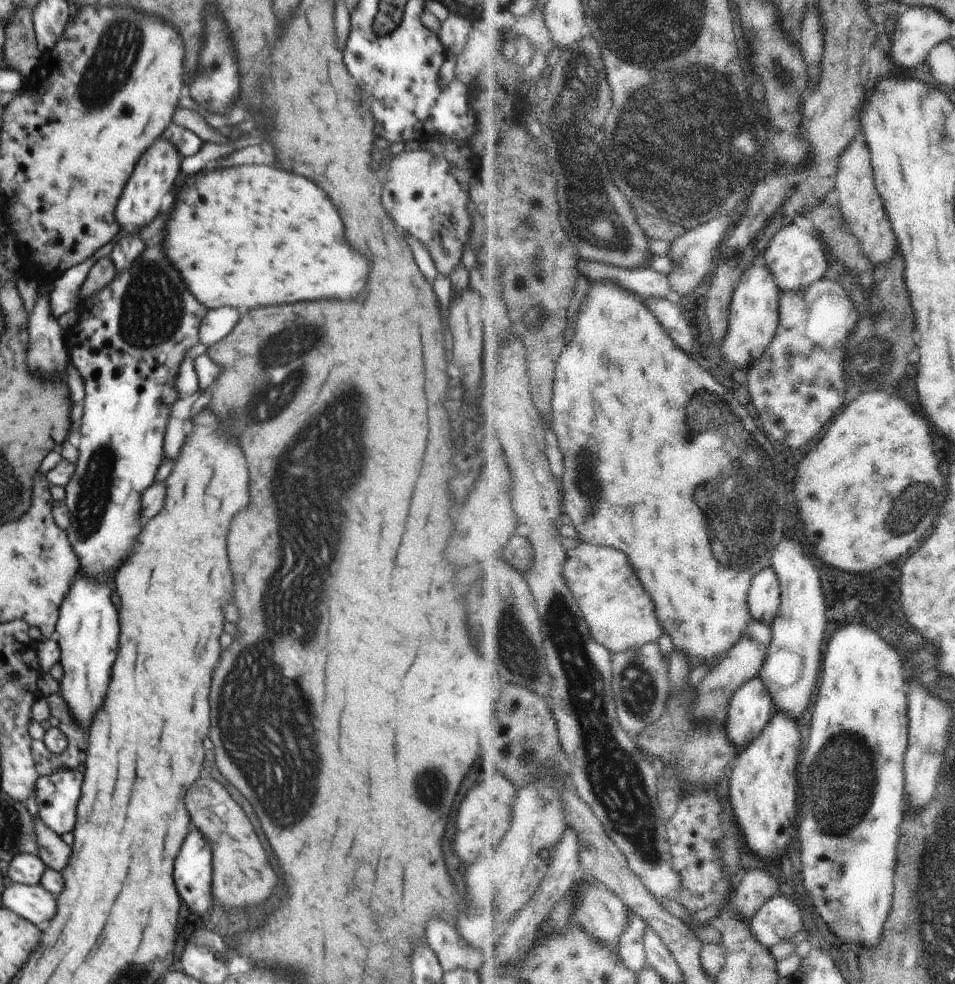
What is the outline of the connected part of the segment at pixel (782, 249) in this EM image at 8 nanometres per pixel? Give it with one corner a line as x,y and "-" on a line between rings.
794,223
783,228
776,235
762,260
774,272
776,282
780,285
780,290
783,293
790,292
790,290
800,290
800,288
810,288
812,284
820,282
830,268
830,260
826,256
824,244
816,236
812,236
810,232
802,230
798,224

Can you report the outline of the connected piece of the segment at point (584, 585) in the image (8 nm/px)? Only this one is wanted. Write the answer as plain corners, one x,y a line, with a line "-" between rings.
581,542
580,546
568,550
564,576
572,594
579,600
592,636
614,654
638,652
666,634
656,612
656,602
644,588
626,552

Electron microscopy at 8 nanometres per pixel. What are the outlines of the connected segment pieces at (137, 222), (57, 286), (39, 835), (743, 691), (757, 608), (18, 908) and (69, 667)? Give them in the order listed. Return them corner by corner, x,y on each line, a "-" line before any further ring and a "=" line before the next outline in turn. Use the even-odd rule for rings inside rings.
164,138
154,140
152,146
144,152
140,160
136,163
132,176
128,180
128,184
124,186
120,200
116,205
115,219
122,232
133,232
150,224
160,213
162,208
162,198
173,192
176,176
180,173
180,165
182,156
174,148
174,144
170,144
=
96,254
53,279
54,290
50,294
50,312
54,318
58,319
69,310
79,309
80,290
78,288
84,284
90,268
98,259
99,254
=
32,809
32,822
34,823
34,832
36,833
36,842
38,843
38,856
42,859
42,862
47,868
52,868
62,872
66,866
68,866
68,860
70,860
70,846
62,840
61,836
58,836
56,832
50,830
41,818
36,815
34,809
=
761,676
736,692
729,707
726,727
739,755
764,734
776,712
775,696
=
775,567
756,576
751,590
751,613
754,619
773,625
782,610
783,588
=
18,884
6,887
2,892
4,906
12,912
30,920
38,928
50,922
56,916
56,898
50,896
42,885
=
78,572
68,590
68,596
64,598
64,604
60,606
55,630
55,638
61,650
59,663
64,671
59,682
59,695
64,697
64,704
68,704
72,720
76,720
76,724
84,728
90,726
94,712
104,700
110,682
110,668
116,658
120,628
118,610
112,602
112,586
114,578
98,582

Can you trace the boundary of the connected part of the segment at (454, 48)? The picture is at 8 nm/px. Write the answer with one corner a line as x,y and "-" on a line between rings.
450,11
448,18
441,24
438,34
440,42
444,45
446,55
454,55
458,58
460,52
464,50
466,42
468,42
468,33
477,23

